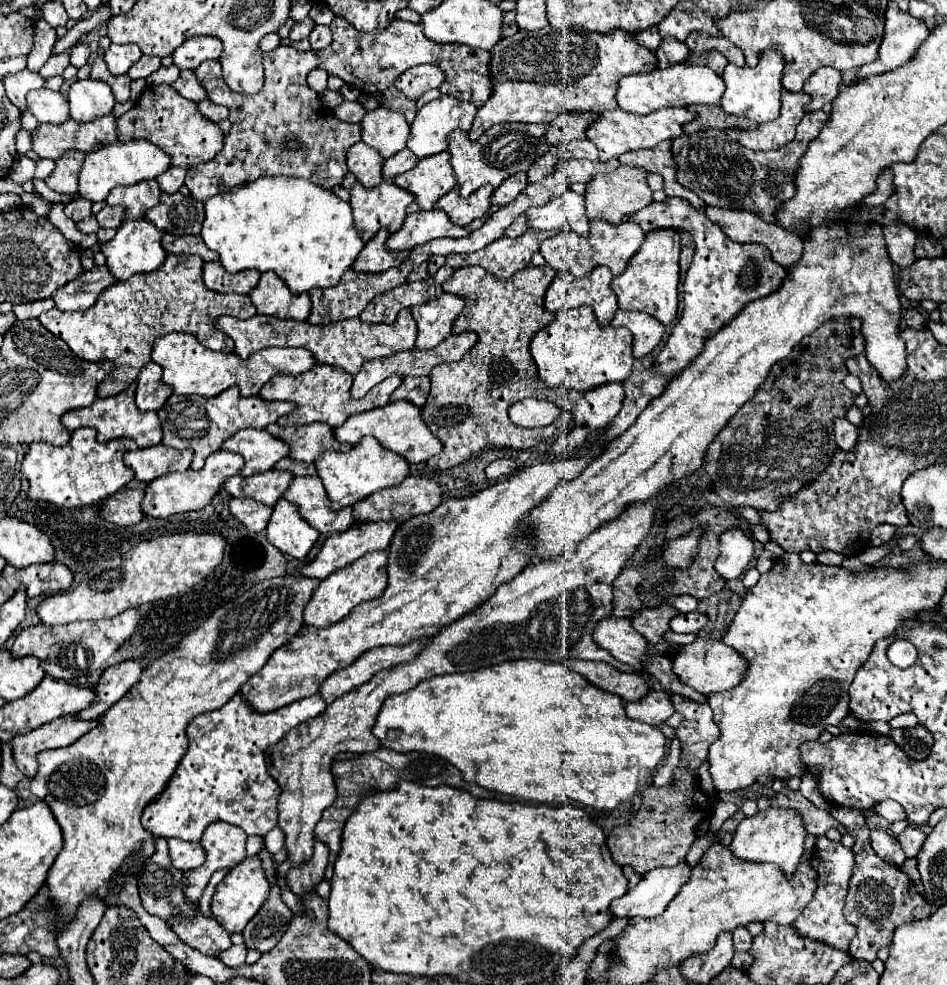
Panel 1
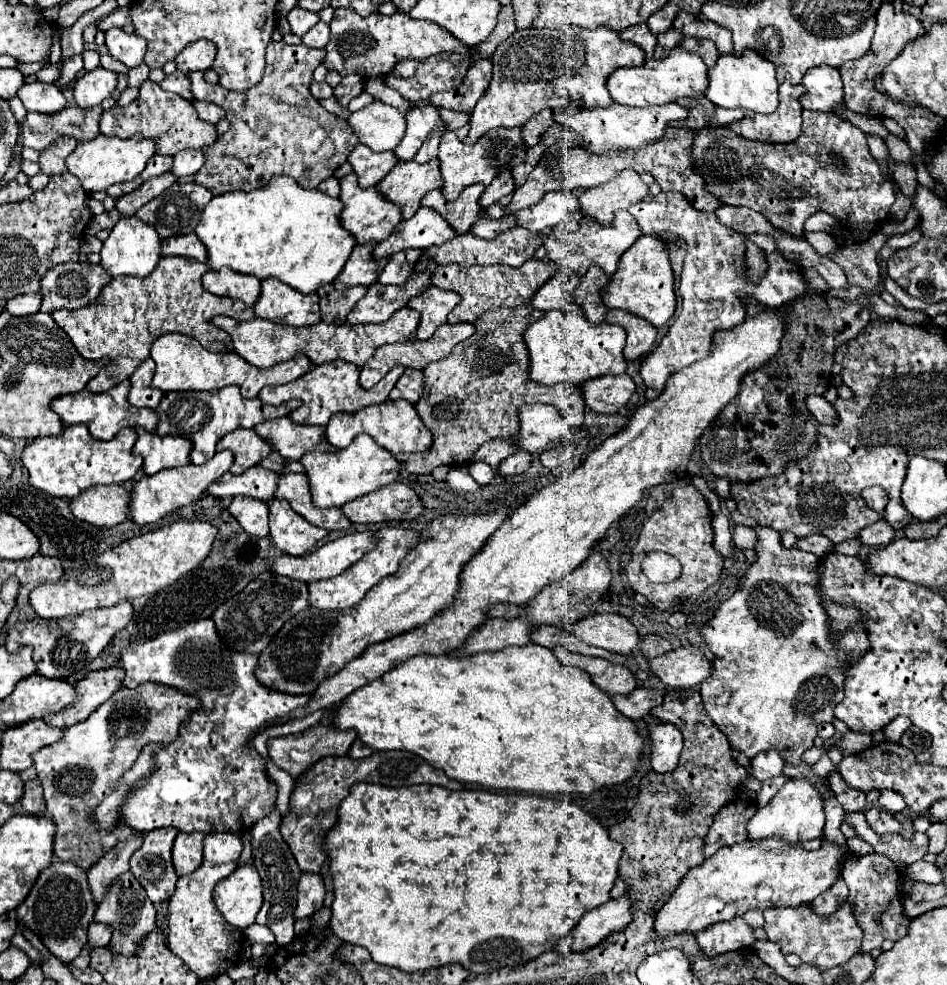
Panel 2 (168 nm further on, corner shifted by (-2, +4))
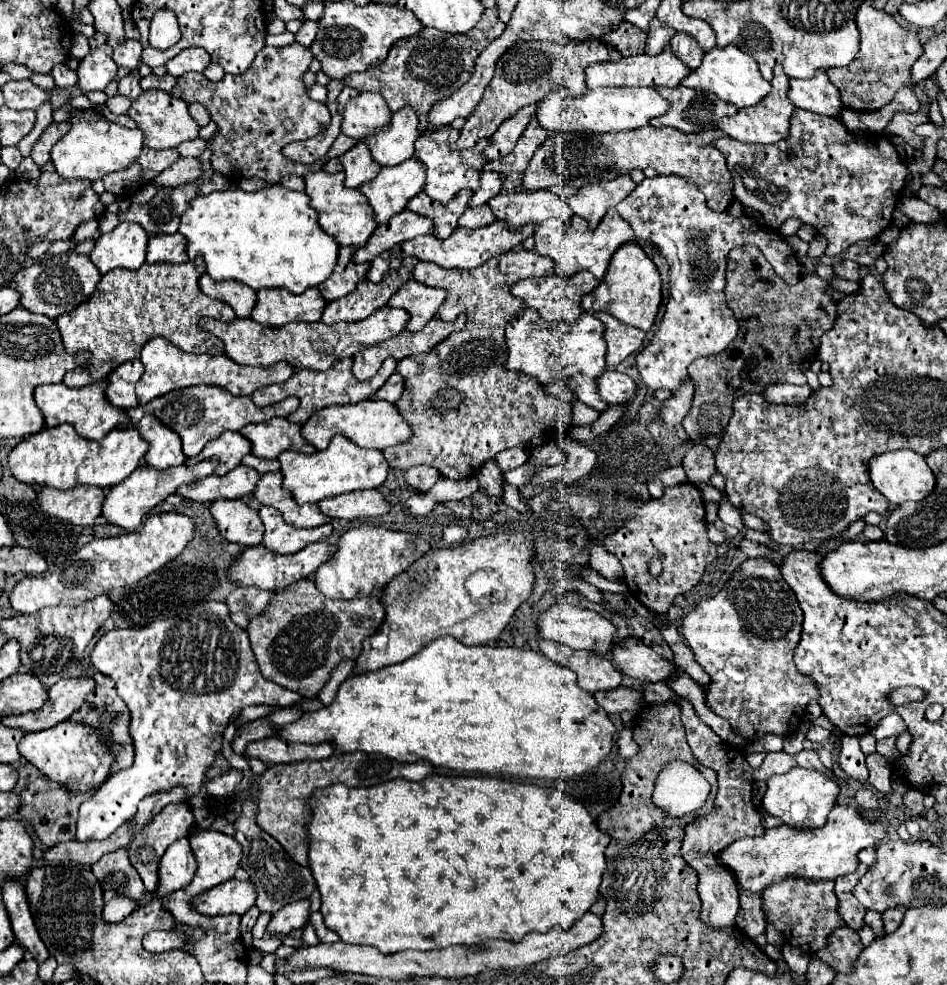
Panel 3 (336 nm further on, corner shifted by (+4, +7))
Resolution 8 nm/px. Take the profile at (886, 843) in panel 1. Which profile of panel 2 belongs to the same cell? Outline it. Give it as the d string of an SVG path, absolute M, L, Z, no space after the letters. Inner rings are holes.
M870 807L870 809L866 811L866 819L868 819L868 825L870 825L878 835L900 831L900 823L896 821L896 817L894 817L892 813L886 813L886 811L880 809L880 807Z

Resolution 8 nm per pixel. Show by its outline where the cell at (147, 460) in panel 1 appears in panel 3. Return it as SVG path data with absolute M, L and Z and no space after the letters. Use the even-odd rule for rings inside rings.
M146 414L136 424L136 430L150 444L150 450L146 452L146 462L152 468L166 470L166 468L184 464L186 456L182 452L182 442L180 442L178 434L168 430L158 418L154 418L152 414Z

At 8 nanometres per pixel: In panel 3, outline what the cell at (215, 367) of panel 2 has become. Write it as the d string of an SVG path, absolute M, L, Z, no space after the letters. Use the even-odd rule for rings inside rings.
M166 338L148 340L146 346L142 348L140 362L144 364L144 374L136 384L136 396L140 398L138 400L140 406L152 402L158 396L164 396L172 390L196 386L196 384L214 384L214 386L226 388L234 396L250 396L258 388L286 382L294 372L294 368L288 366L288 364L276 364L268 370L260 370L260 368L248 368L248 366L234 364L228 356L212 358L208 354L198 354L198 356L196 354L184 354L178 348L174 348Z

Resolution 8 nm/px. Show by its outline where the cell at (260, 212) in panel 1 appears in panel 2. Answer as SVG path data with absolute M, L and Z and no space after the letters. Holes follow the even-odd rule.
M274 175L256 191L230 191L212 197L196 227L208 249L210 269L228 267L258 279L276 277L300 293L332 283L348 261L356 239L342 227L342 201L318 189L304 189L292 177Z

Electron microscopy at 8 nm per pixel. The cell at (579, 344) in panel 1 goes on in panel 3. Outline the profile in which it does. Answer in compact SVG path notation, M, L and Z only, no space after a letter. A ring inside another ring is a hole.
M524 308L518 316L514 316L506 326L506 346L508 346L508 370L518 370L540 384L560 382L570 388L584 404L604 412L608 404L598 394L596 380L606 368L606 342L604 328L598 318L590 312L582 312L574 324L548 324L544 322L536 310Z

